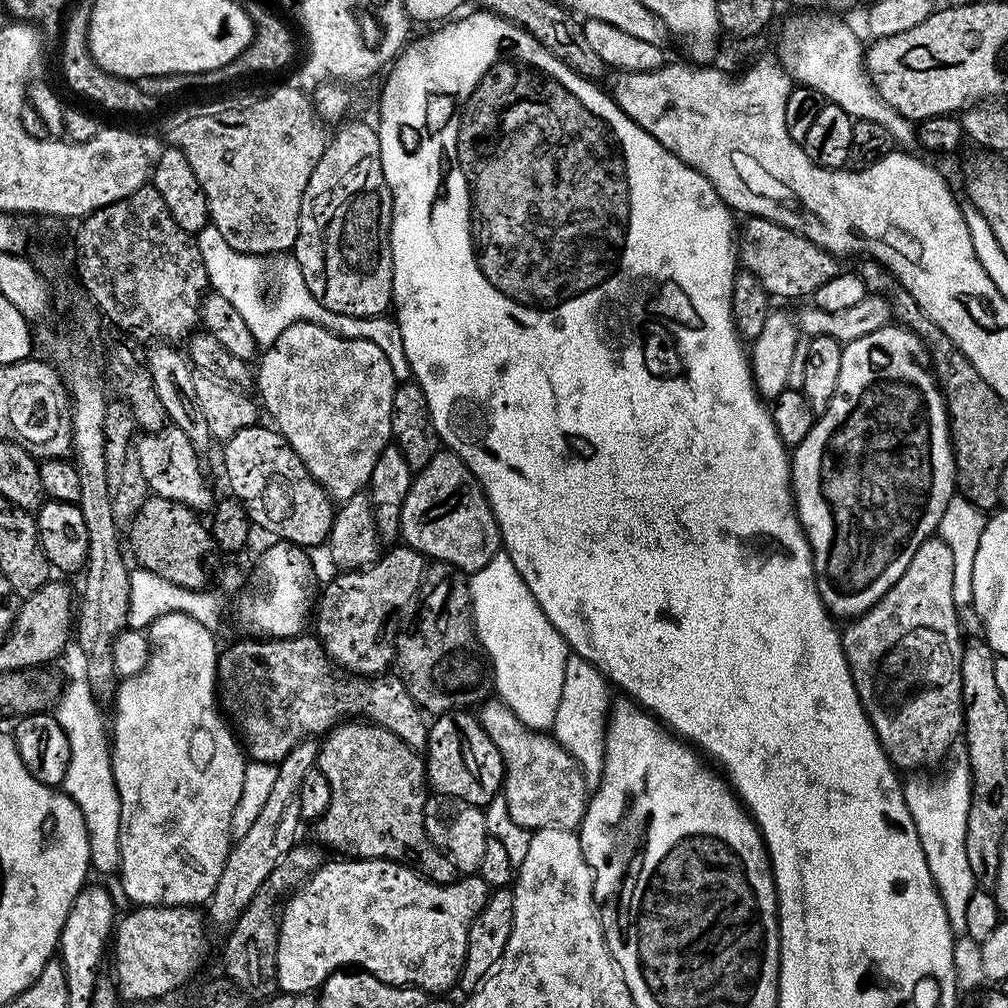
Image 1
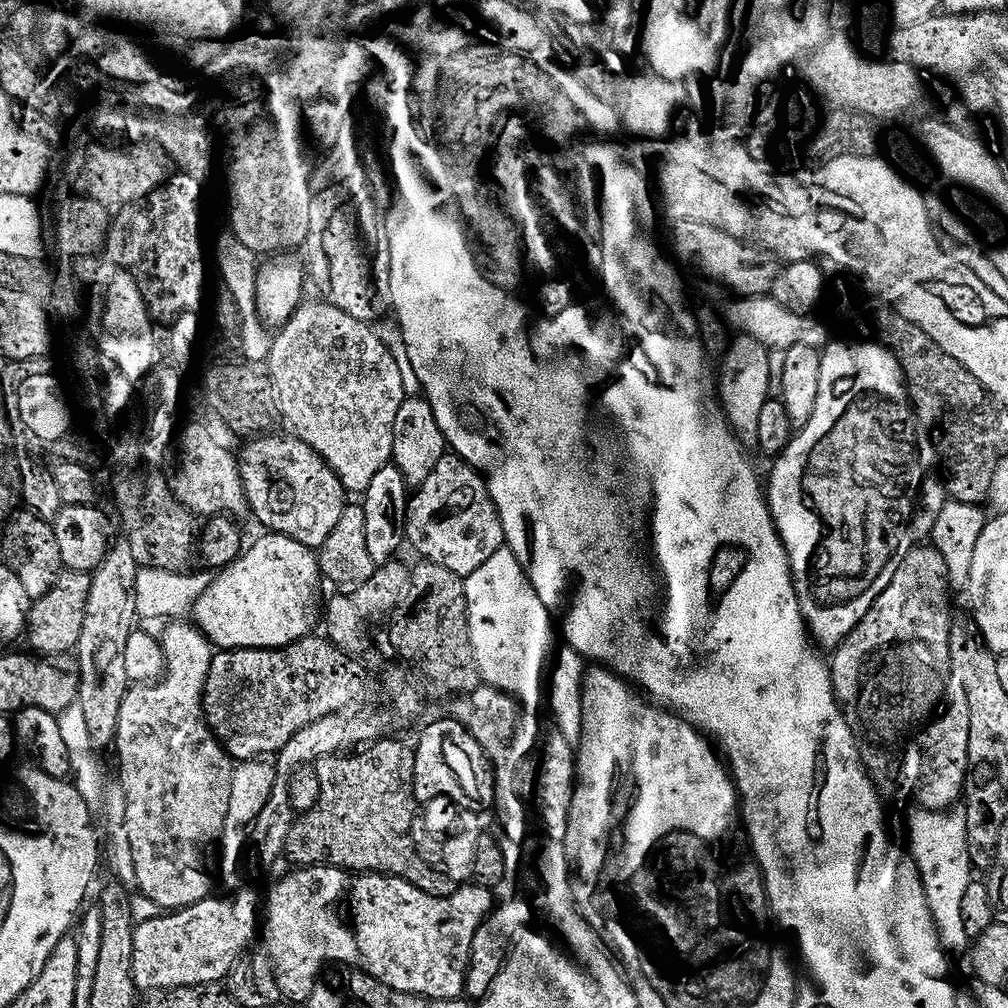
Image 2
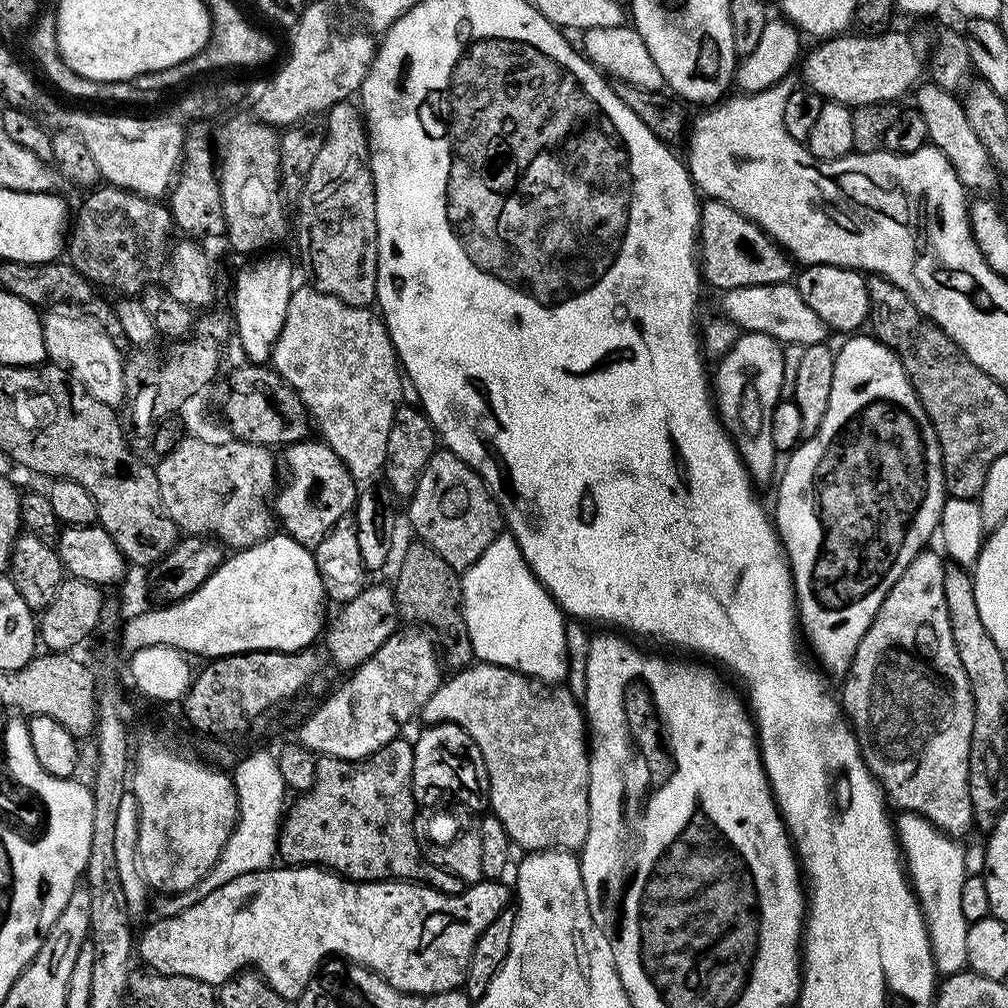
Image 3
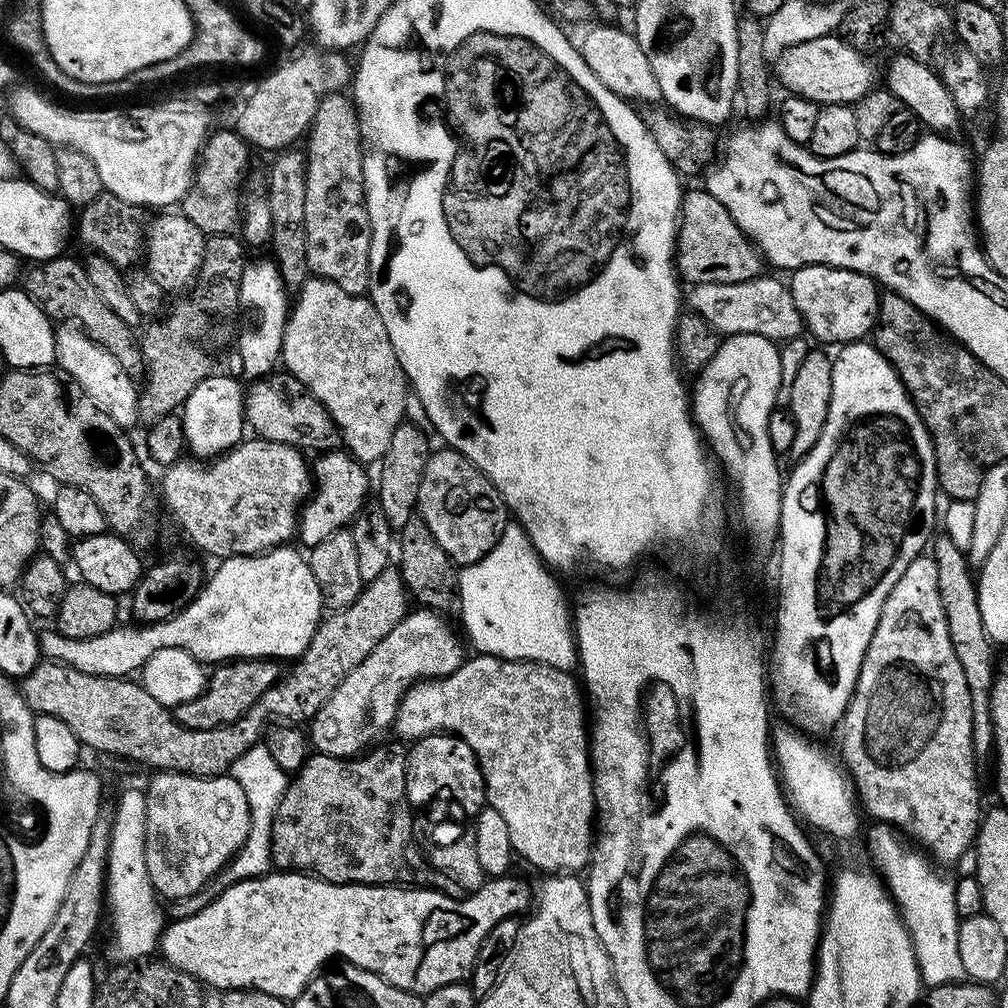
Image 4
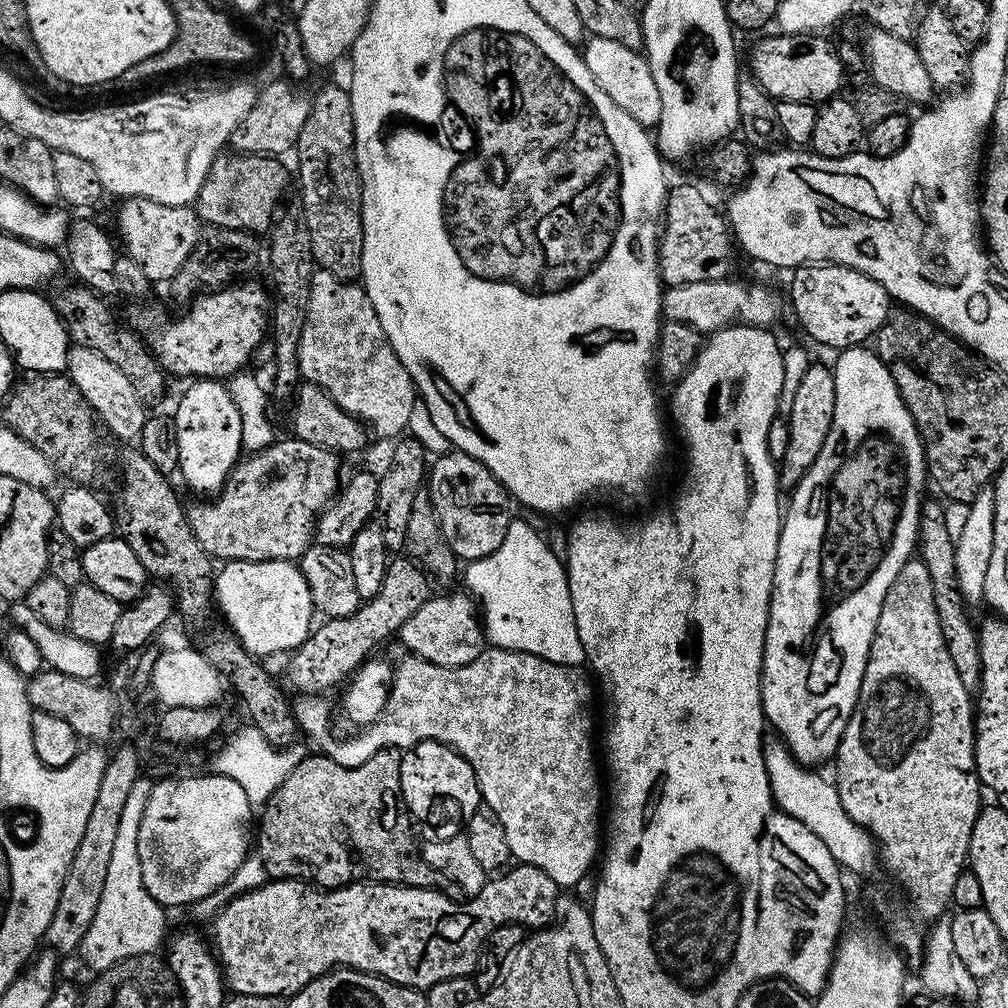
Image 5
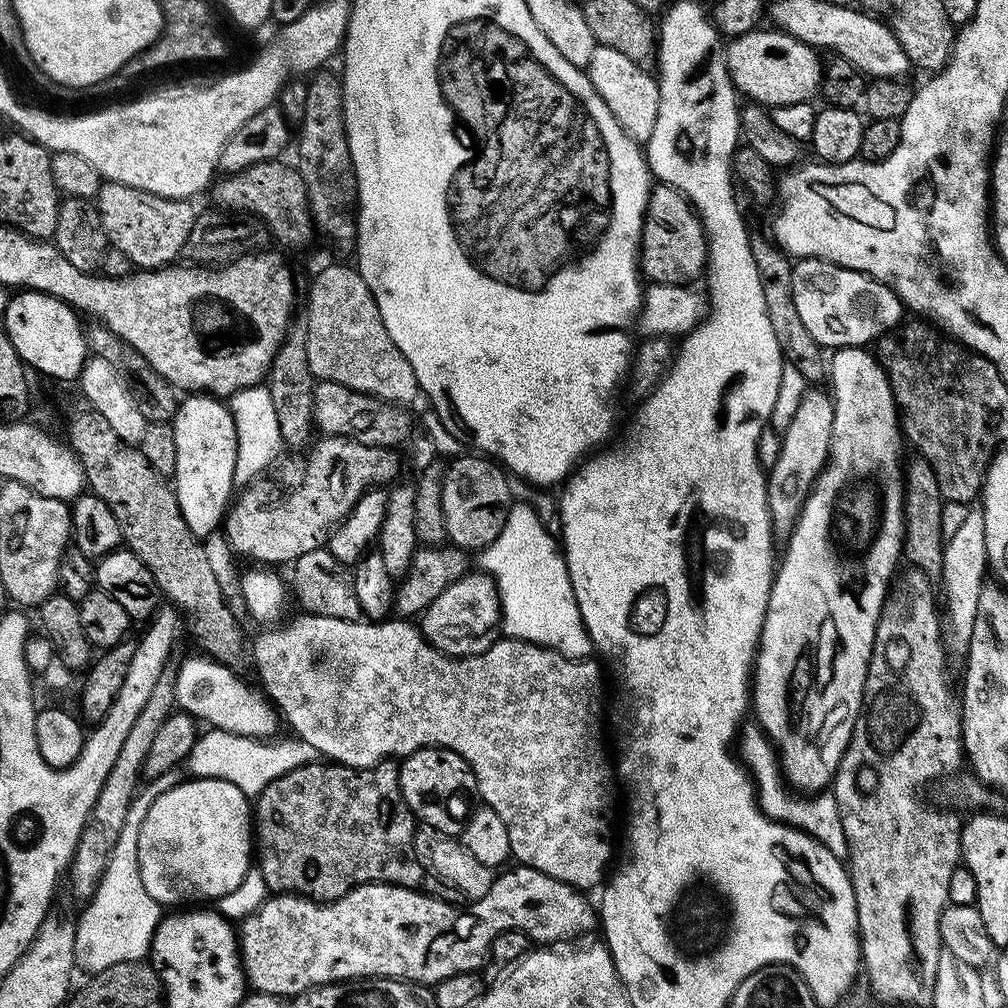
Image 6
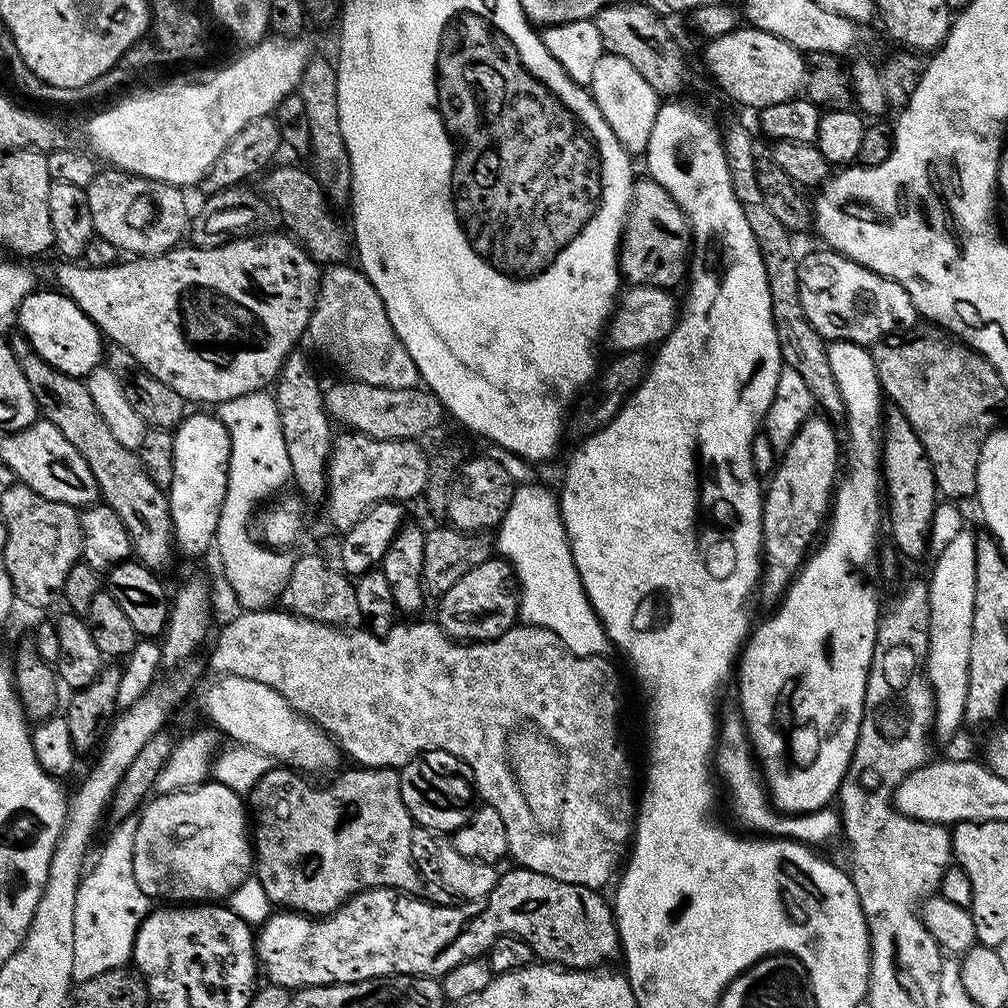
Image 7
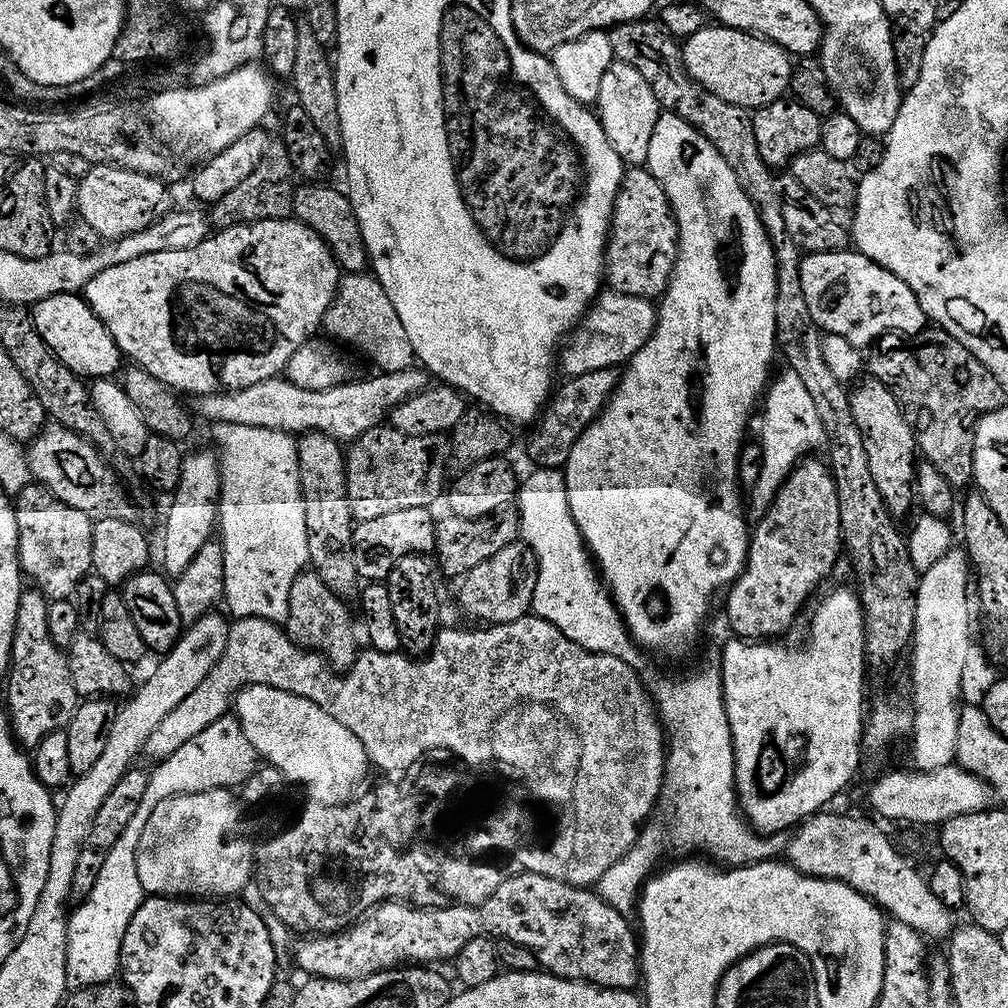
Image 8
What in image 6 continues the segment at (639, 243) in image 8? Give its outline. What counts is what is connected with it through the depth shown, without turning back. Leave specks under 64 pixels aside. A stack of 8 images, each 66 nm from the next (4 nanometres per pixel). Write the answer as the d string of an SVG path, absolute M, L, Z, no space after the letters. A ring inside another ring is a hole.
M657 183L648 197L648 209L644 211L644 225L640 235L640 271L645 281L654 284L686 284L701 279L708 263L708 239L700 217L692 203L677 188Z

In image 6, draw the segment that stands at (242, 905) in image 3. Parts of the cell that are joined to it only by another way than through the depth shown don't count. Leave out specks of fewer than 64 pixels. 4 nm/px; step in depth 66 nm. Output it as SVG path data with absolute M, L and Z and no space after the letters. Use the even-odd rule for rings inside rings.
M515 867L501 871L493 879L490 890L486 890L482 898L465 903L465 908L455 908L444 900L423 896L423 891L415 888L381 883L359 884L342 898L327 902L295 894L269 895L261 908L245 916L238 924L244 979L255 991L281 998L295 998L322 984L359 982L365 978L406 980L413 984L435 986L454 974L483 969L489 959L490 946L500 932L518 930L537 945L556 946L583 937L580 935L591 924L593 927L594 904L584 897L587 895L581 889L558 882L558 878L542 874L542 870Z

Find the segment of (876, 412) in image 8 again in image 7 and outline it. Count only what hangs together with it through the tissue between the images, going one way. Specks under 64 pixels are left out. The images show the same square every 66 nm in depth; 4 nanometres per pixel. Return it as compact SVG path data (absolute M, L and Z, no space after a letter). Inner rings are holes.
M895 406L882 412L882 439L880 441L880 467L882 469L882 492L886 497L886 528L892 531L895 551L901 557L916 560L929 551L928 531L938 503L936 479L930 458L914 434L914 426Z

